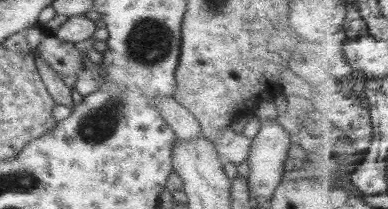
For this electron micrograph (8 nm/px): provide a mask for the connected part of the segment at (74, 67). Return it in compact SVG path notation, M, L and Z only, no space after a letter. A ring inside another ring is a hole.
M47 34L41 37L35 47L38 57L46 61L46 65L60 75L60 79L69 87L75 87L78 70L82 68L82 55L72 42L64 42L58 37Z

